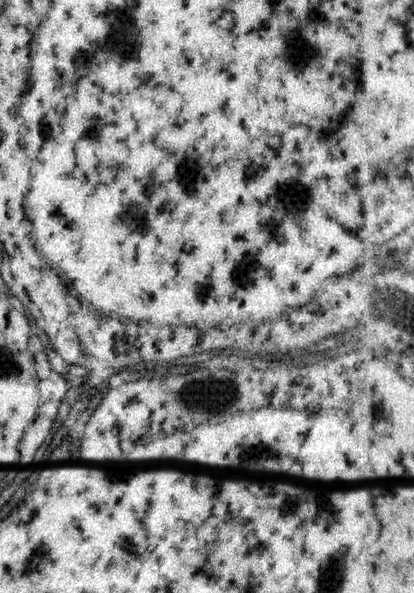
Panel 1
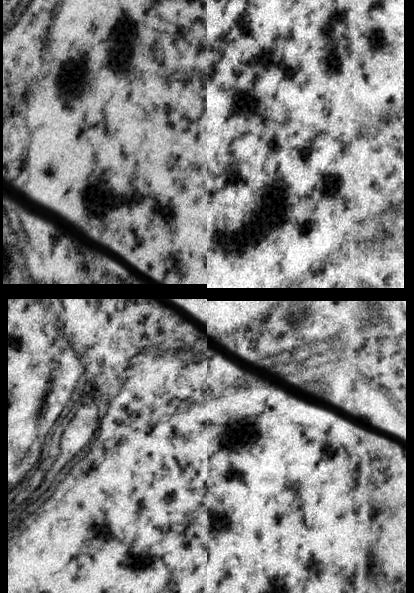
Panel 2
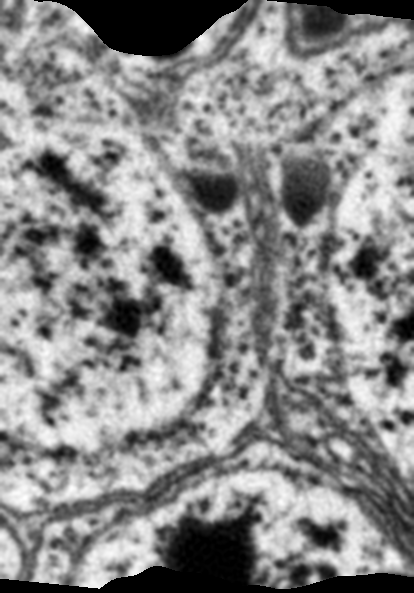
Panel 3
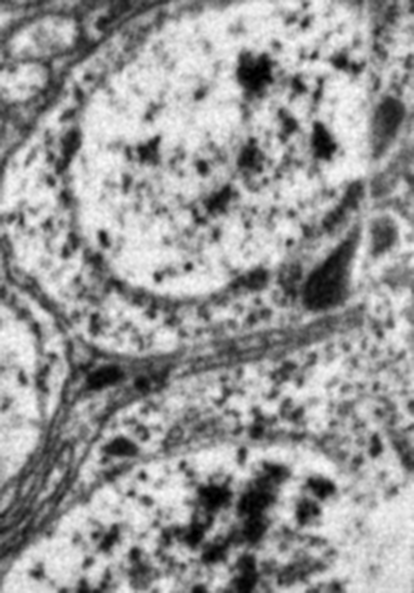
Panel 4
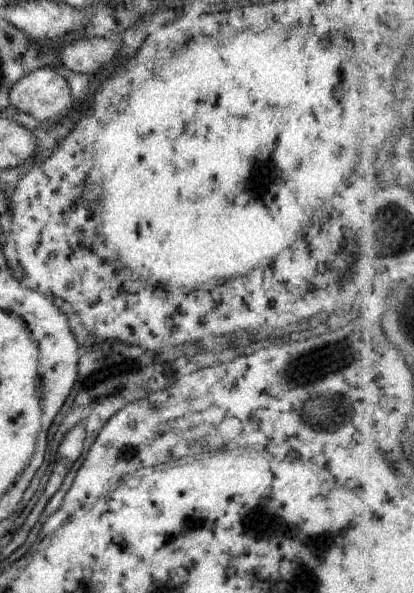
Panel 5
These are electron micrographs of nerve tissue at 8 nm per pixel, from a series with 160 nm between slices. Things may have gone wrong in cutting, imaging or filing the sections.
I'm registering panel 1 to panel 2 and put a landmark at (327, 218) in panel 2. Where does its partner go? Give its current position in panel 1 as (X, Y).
(345, 228)

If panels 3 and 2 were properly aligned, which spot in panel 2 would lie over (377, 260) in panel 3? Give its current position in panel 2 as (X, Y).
(259, 453)

